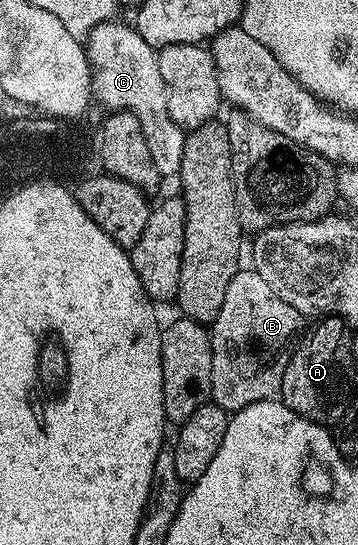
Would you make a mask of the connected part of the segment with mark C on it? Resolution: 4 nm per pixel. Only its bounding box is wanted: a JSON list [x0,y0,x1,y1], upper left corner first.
[86,19,185,178]

